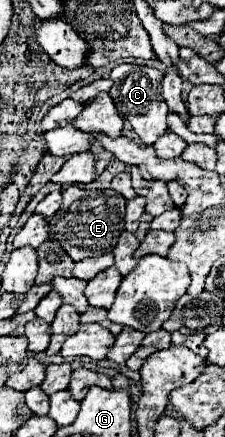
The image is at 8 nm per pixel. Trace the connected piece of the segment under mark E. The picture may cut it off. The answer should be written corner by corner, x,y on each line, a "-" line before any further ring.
71,185
63,191
63,205
55,217
49,219
49,239
57,241
73,261
99,257
111,253
125,231
125,199
113,189
83,189

